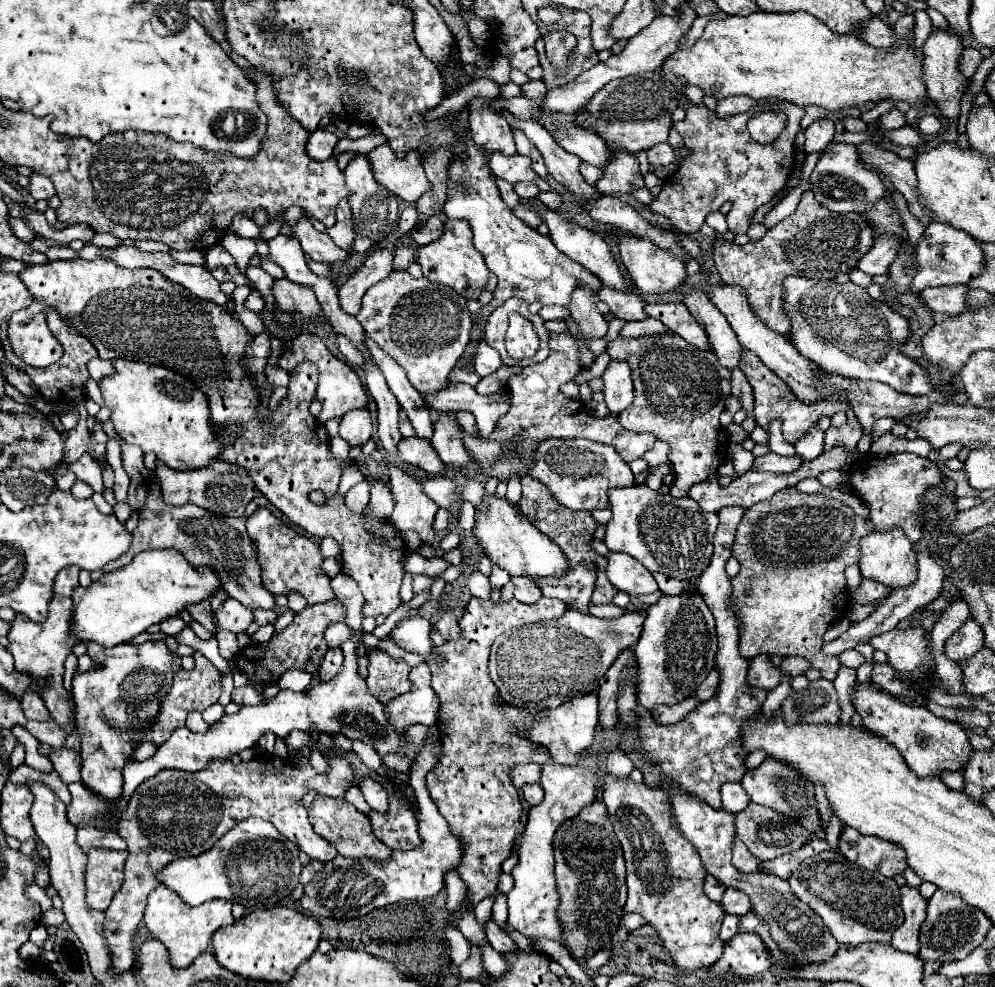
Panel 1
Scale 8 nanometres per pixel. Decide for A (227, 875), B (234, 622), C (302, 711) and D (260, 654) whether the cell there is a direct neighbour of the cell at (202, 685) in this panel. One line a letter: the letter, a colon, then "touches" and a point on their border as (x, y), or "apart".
A: apart
B: apart
C: touches (170, 734)
D: apart

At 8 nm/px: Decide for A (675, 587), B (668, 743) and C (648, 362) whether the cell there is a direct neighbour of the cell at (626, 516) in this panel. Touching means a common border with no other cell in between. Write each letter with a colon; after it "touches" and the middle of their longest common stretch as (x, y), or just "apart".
A: touches (671, 576)
B: touches (712, 546)
C: touches (676, 496)

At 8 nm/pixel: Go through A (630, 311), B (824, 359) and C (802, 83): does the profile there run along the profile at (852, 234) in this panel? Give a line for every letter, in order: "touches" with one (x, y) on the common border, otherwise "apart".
A: apart
B: touches (783, 294)
C: apart

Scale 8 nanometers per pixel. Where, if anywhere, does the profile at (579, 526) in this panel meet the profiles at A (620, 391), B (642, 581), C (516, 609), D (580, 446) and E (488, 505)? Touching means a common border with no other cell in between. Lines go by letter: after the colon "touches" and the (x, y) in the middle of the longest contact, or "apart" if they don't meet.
A: apart
B: touches (608, 576)
C: apart
D: touches (555, 497)
E: touches (544, 535)

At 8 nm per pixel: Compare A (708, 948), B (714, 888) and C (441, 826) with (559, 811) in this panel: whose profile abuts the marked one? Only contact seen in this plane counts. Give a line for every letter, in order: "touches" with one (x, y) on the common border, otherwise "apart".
A: touches (598, 785)
B: apart
C: apart

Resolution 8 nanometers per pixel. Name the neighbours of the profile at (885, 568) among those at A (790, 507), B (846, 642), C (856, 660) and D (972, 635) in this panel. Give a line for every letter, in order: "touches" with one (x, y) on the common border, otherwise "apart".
A: touches (859, 546)
B: touches (916, 578)
C: apart
D: apart

